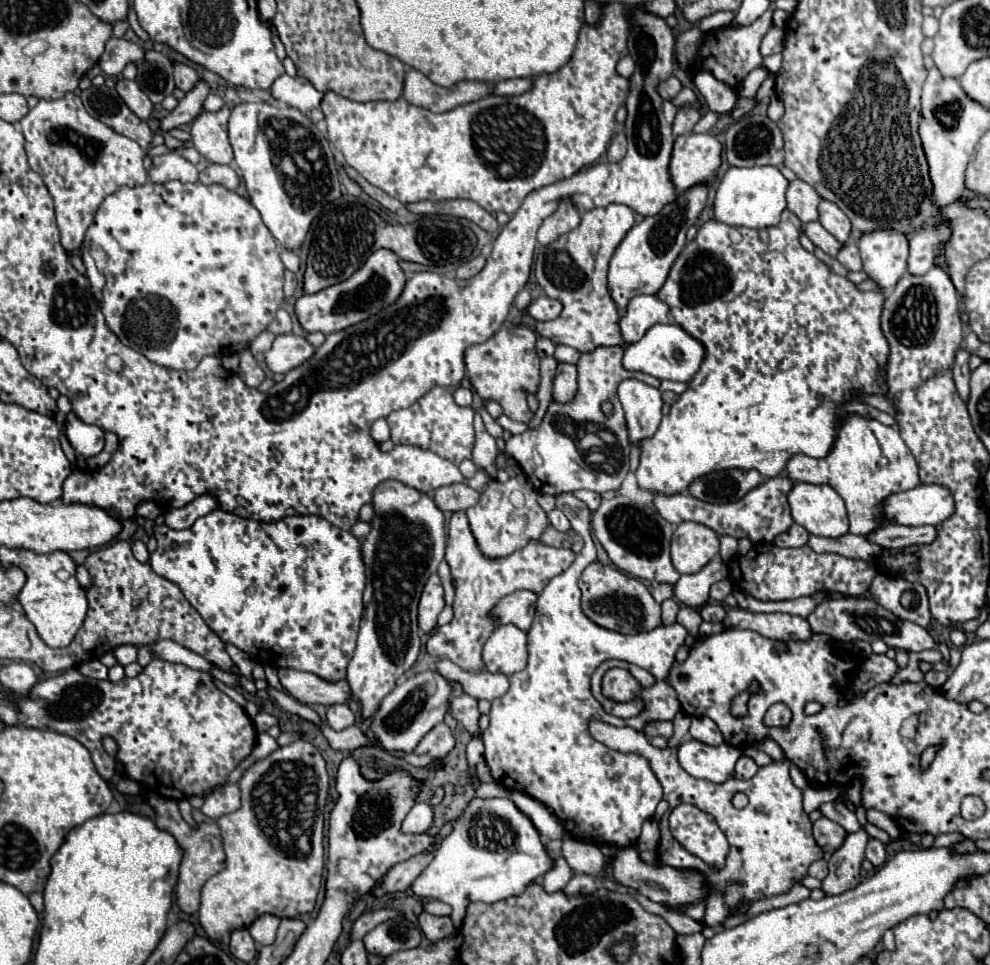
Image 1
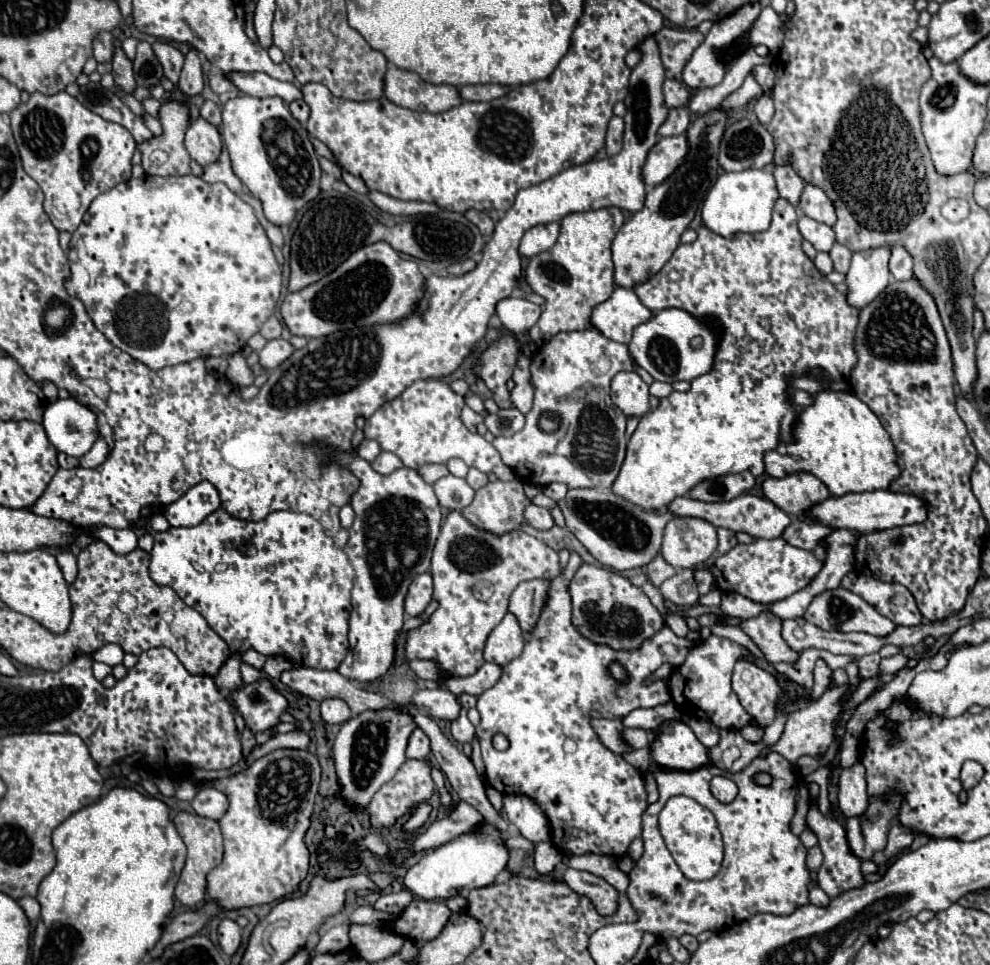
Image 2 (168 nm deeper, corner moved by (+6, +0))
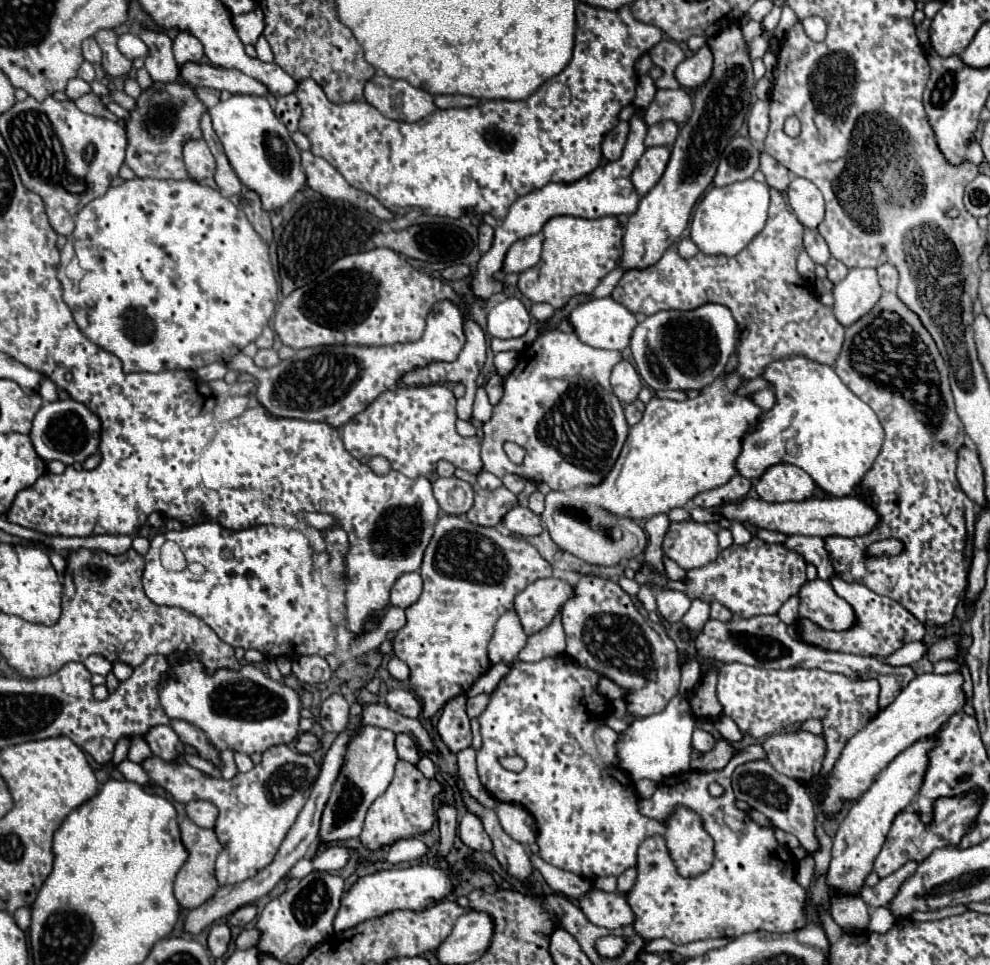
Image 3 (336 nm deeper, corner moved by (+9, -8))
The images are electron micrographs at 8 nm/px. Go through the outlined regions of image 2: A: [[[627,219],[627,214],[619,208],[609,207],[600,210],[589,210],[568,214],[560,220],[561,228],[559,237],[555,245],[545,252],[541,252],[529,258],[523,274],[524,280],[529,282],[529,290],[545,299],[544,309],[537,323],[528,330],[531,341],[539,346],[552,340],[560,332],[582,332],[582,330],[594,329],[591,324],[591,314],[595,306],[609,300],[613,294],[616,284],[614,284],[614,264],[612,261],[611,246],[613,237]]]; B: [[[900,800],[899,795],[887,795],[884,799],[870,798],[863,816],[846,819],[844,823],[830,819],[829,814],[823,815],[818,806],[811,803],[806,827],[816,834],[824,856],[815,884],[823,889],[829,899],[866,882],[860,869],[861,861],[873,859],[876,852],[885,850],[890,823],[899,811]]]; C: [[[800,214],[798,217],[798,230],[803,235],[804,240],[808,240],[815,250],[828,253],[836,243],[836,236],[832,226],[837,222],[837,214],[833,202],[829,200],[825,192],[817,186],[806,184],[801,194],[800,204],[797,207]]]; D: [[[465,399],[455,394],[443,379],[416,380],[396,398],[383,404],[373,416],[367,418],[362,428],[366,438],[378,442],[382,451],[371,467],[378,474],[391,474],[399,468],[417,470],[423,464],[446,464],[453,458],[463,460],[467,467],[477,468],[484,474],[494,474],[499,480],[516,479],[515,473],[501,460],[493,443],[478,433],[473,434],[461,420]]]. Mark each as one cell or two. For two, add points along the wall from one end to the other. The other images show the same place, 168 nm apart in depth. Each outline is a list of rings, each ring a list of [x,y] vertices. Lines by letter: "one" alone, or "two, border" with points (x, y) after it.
A: one
B: two, border (844, 823), (848, 846), (861, 860)
C: two, border (800, 214), (807, 215), (831, 227)
D: two, border (382, 451), (386, 450), (394, 453), (404, 466)

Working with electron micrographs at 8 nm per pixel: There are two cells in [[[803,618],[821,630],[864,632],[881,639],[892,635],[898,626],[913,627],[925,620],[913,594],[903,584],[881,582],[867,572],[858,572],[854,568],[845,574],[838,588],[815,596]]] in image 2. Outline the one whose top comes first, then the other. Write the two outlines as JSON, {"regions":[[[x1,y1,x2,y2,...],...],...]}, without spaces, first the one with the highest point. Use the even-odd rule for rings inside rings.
{"regions":[[[852,568,841,580,841,586,861,596,879,614,893,620,897,627,913,627,925,620,913,594,903,584,881,582,865,571]],[[841,585,835,588,835,590,823,592,823,594,815,596,811,604,809,604,807,611,805,611,803,618,810,624,815,624,821,630,846,633,864,632,871,636,878,636,881,639,892,635,893,631,897,629,897,624,893,620,889,620,883,614,879,614,861,596,846,590,846,588,842,588]]]}

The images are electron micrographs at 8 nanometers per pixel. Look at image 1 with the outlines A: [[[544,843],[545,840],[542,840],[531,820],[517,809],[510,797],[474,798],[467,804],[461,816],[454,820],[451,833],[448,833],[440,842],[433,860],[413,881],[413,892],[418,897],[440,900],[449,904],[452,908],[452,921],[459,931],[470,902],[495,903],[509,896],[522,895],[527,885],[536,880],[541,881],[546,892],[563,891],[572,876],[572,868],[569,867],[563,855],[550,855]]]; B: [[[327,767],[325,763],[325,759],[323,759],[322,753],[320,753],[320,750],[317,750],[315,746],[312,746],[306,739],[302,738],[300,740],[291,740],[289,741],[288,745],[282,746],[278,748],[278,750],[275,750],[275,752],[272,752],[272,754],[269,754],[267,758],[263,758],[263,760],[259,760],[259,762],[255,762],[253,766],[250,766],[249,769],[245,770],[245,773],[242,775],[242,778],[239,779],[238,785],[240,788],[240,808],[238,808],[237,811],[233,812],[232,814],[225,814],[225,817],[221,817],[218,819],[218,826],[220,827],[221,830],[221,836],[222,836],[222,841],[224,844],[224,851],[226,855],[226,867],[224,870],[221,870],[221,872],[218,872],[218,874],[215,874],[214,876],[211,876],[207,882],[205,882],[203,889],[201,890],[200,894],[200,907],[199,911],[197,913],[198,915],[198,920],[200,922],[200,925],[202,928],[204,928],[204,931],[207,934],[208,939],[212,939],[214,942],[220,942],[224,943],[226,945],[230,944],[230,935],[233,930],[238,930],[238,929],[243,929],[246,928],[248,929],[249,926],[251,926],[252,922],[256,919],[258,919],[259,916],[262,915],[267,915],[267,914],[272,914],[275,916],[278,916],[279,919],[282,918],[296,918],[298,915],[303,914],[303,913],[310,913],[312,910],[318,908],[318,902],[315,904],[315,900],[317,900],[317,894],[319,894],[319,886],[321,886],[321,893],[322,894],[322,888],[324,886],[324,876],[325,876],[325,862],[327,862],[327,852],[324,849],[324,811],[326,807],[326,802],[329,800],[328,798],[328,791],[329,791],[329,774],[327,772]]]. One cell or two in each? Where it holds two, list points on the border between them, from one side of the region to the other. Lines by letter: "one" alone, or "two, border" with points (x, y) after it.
A: two, border (550, 855), (552, 864), (540, 877), (540, 880)
B: one

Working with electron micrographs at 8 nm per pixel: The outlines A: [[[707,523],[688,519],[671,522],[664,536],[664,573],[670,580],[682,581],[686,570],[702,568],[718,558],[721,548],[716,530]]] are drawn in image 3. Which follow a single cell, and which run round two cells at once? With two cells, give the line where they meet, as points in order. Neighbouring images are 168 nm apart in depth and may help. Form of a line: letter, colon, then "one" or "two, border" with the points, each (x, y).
A: two, border (663, 555), (673, 559), (685, 570)

